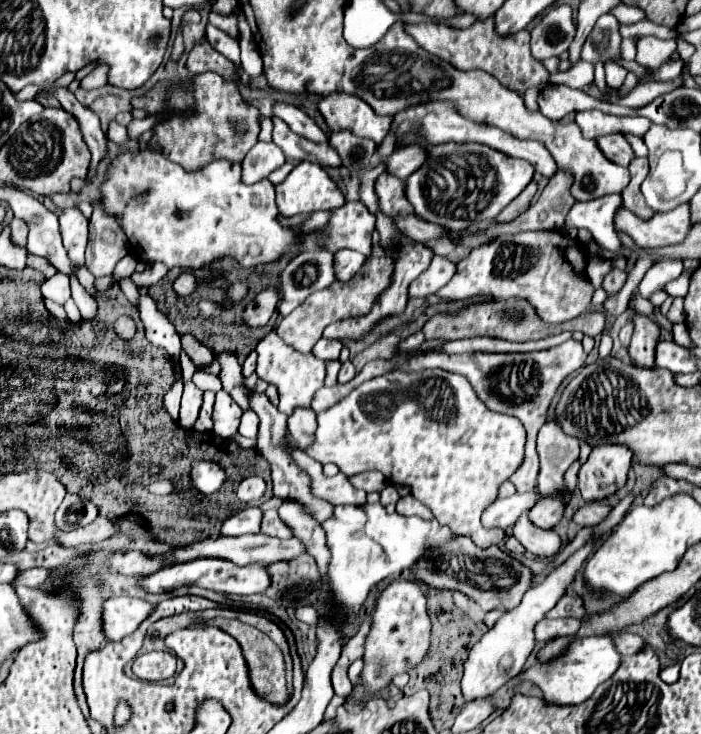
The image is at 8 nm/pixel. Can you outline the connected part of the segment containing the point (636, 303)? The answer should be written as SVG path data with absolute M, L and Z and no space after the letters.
M640 293L635 294L633 300L629 304L629 307L635 313L641 313L642 315L650 316L654 312L653 304L648 299L644 299Z

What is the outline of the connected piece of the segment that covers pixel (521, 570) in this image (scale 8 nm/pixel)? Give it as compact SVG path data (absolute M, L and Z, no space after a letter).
M469 537L455 539L439 549L433 549L425 559L421 559L415 567L415 575L419 581L449 591L461 591L477 601L483 611L491 609L513 609L521 603L521 595L533 585L533 571L525 567L519 559L511 557L497 545L493 547L477 547Z

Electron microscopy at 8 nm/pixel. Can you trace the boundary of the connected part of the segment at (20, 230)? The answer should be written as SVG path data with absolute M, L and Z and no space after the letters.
M13 219L11 221L11 229L13 229L13 241L17 245L25 245L27 243L27 235L29 235L29 225L21 219Z

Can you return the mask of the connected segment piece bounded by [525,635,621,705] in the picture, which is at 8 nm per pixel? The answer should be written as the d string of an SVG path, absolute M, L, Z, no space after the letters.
M611 635L583 637L573 641L561 659L549 663L537 663L531 671L525 671L525 677L533 679L543 689L543 699L547 703L577 705L587 701L597 689L597 685L605 683L617 671L617 665L621 665L621 653L617 651L617 647L613 647Z

